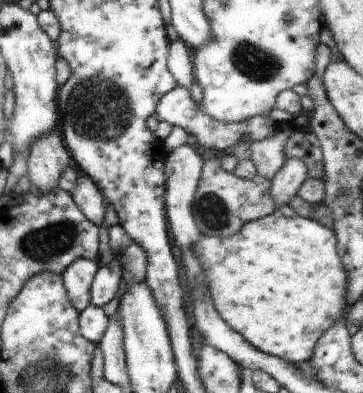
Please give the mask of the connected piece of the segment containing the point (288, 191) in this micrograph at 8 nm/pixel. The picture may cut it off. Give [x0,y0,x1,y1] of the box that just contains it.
[270,158,308,210]

